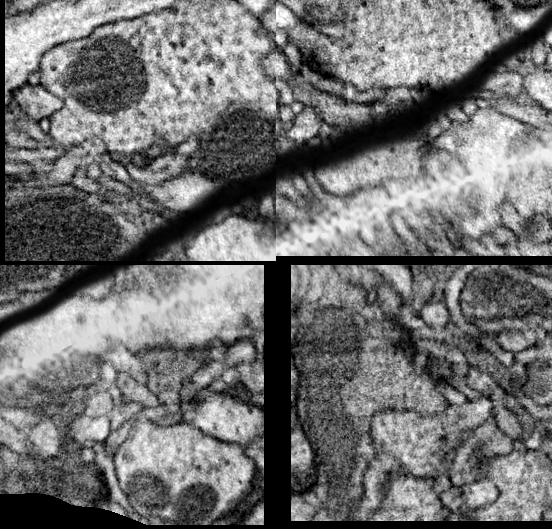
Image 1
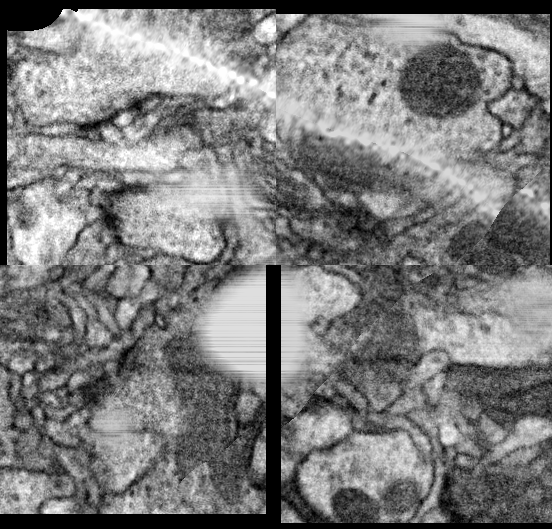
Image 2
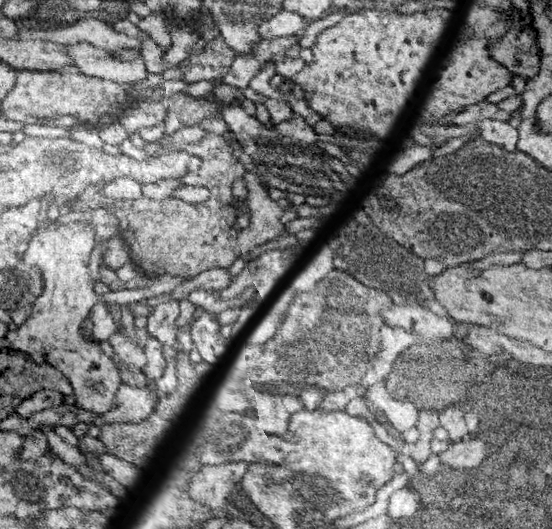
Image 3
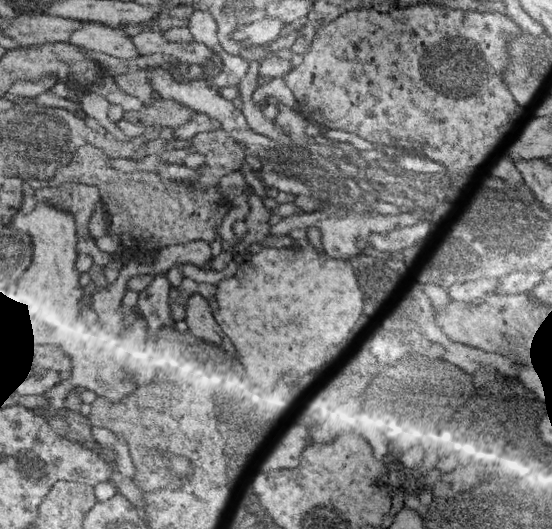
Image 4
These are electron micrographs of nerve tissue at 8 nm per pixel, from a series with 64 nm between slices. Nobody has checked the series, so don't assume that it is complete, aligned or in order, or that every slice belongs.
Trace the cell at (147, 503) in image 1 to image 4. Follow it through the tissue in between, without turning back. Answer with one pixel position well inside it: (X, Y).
(323, 504)

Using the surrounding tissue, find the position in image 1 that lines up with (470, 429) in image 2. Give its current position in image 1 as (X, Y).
(78, 423)

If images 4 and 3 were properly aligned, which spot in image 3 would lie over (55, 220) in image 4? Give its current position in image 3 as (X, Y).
(71, 251)

